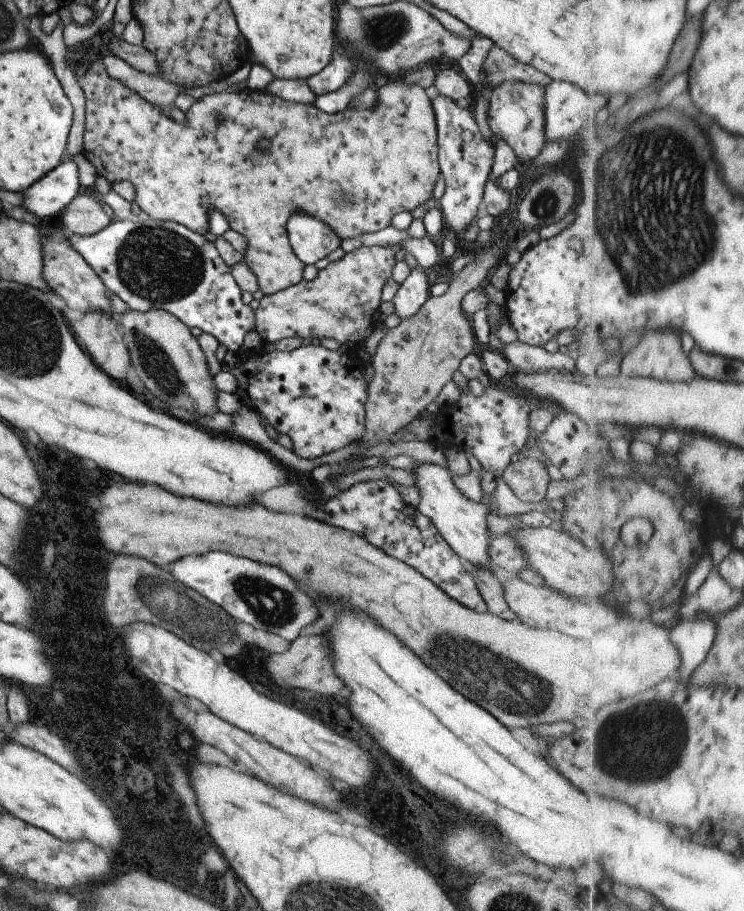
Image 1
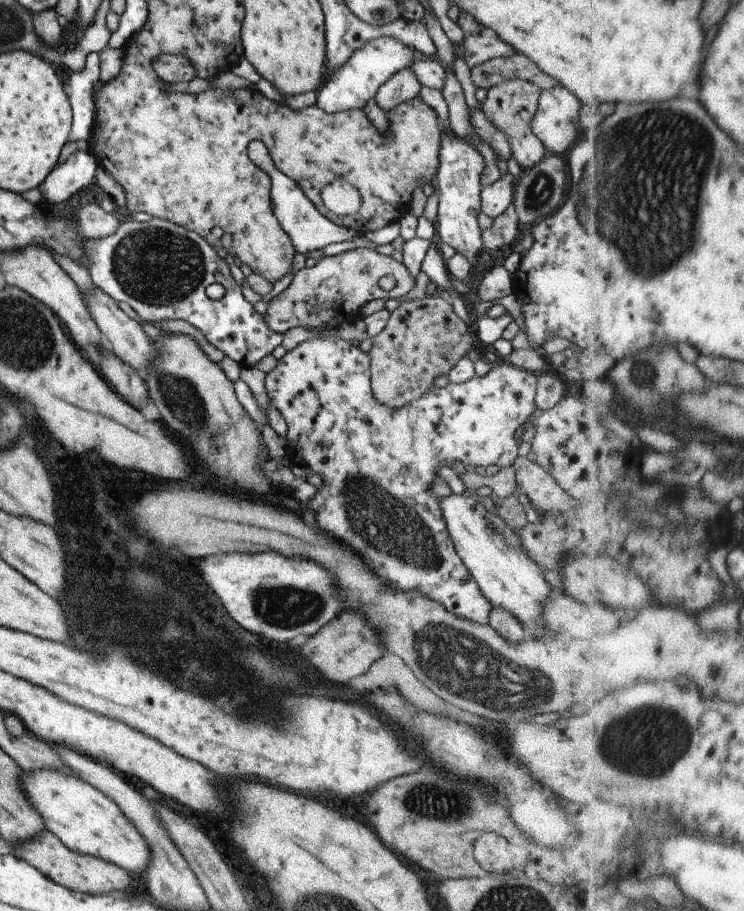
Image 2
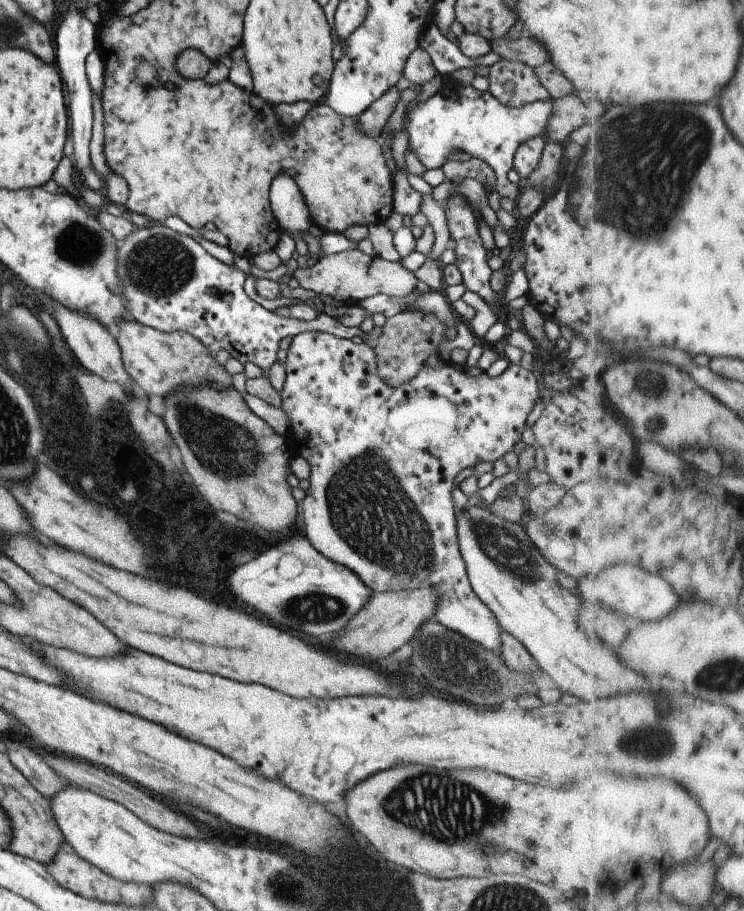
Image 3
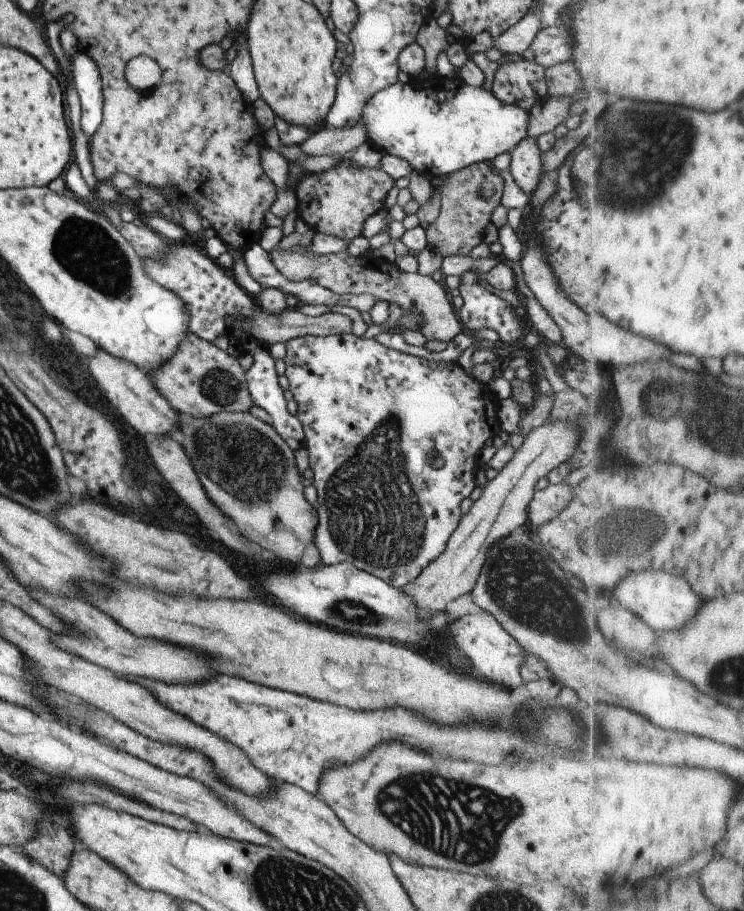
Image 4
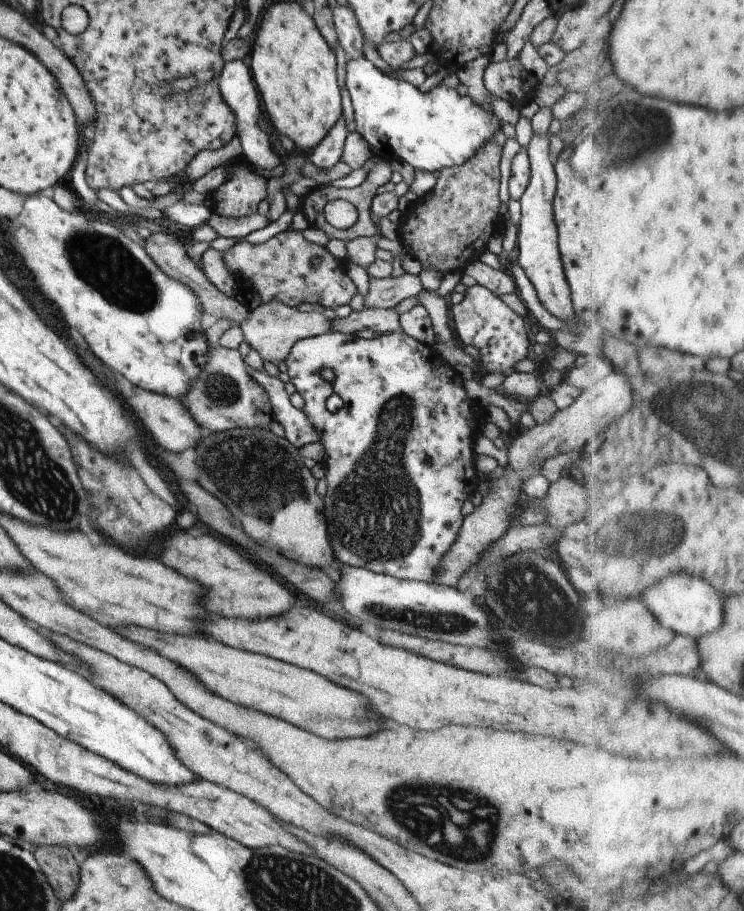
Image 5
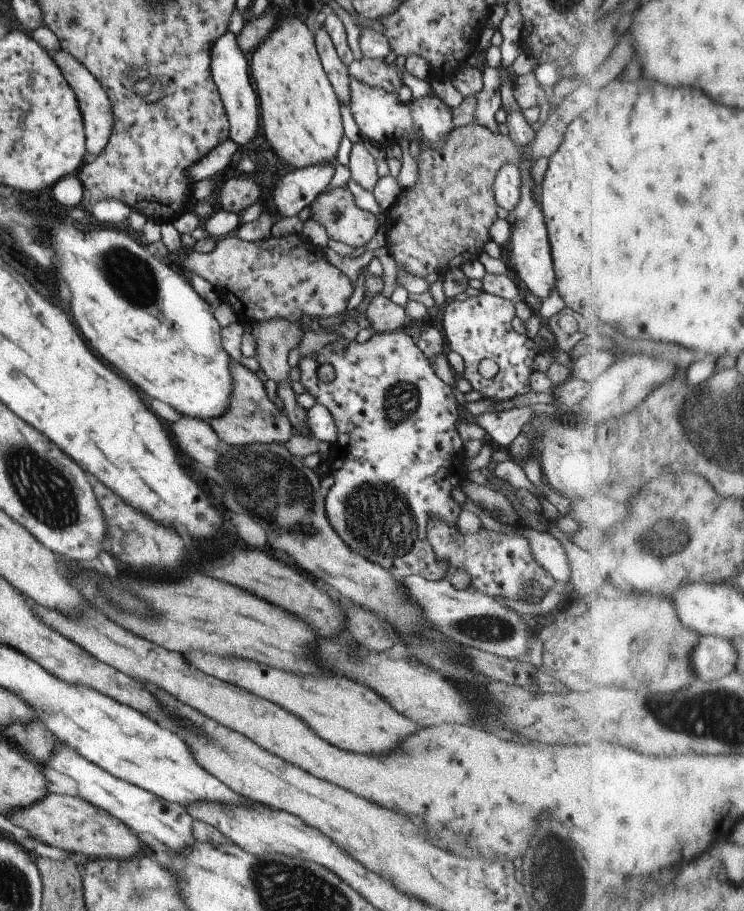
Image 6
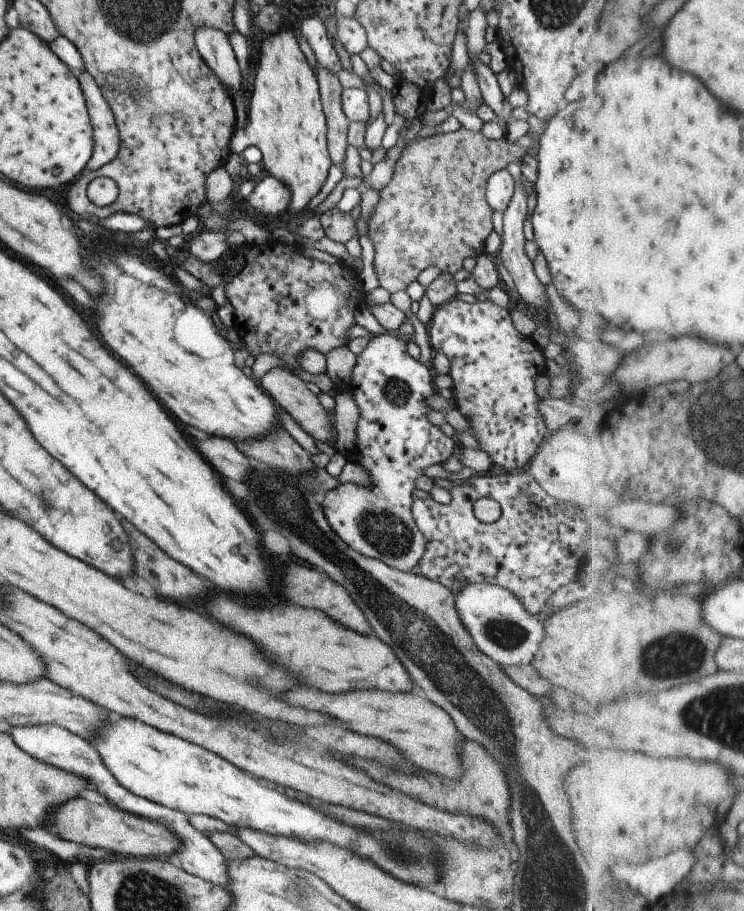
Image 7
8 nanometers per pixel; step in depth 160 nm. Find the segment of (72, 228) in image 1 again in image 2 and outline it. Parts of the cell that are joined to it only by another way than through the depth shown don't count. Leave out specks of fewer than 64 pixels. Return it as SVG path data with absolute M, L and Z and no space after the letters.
M91 203L78 209L77 232L84 239L103 239L116 232L122 214L105 212L99 204Z

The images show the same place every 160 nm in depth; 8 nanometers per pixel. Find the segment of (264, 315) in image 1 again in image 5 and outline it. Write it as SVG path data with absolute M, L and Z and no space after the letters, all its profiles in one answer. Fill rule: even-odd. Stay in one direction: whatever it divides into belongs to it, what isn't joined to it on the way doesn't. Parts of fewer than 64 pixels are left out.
M282 231L257 245L241 239L222 254L236 278L239 293L256 291L257 302L276 299L291 307L335 310L337 306L348 304L357 293L356 285L344 273L343 261L334 257L326 247L306 241L301 232ZM314 256L320 258L320 264L312 270ZM423 288L416 298L431 316L435 339L440 343L450 343L454 339L454 332L450 328L450 309L444 297L437 291Z

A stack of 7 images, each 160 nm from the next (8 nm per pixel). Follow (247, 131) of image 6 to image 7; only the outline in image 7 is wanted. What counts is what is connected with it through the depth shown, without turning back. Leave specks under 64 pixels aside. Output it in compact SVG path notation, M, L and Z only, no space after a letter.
M198 28L194 36L200 56L221 82L229 89L236 111L236 128L242 130L248 120L248 106L244 103L242 72L230 43L229 36L221 30Z

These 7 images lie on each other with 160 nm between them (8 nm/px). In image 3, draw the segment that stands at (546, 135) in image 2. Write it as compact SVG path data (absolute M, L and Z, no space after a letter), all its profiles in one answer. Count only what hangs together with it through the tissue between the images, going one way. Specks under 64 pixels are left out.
M471 84L450 88L448 94L438 91L423 104L410 110L406 128L409 150L416 152L428 169L440 168L451 158L476 157L485 160L497 176L500 198L517 200L522 184L513 184L506 174L513 168L513 158L518 147L529 138L546 138L545 129L553 116L555 99L533 102L523 107L500 104L489 91L480 92Z

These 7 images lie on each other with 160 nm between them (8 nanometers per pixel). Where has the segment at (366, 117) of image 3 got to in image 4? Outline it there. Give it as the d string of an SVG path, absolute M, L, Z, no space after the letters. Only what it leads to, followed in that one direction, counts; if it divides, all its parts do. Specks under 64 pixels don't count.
M362 121L351 127L327 126L311 134L300 148L310 156L329 155L340 158L352 154L360 144L369 140L368 131Z

